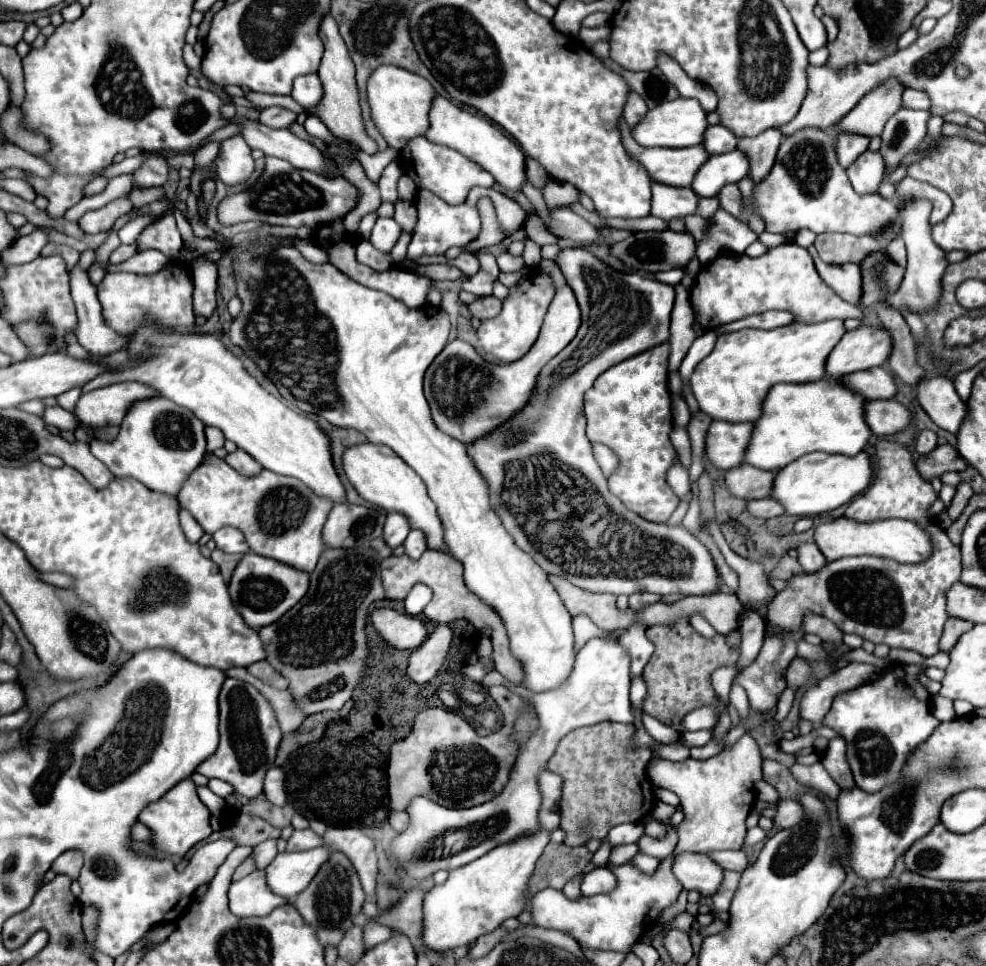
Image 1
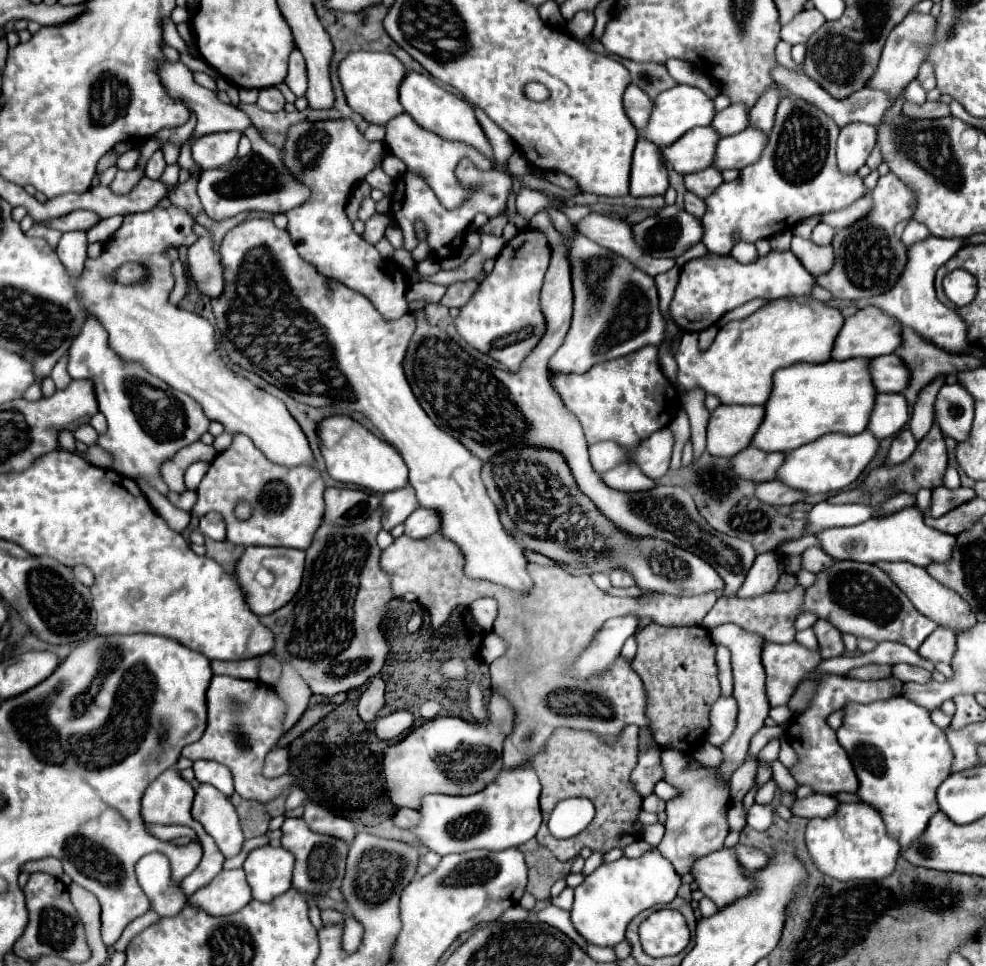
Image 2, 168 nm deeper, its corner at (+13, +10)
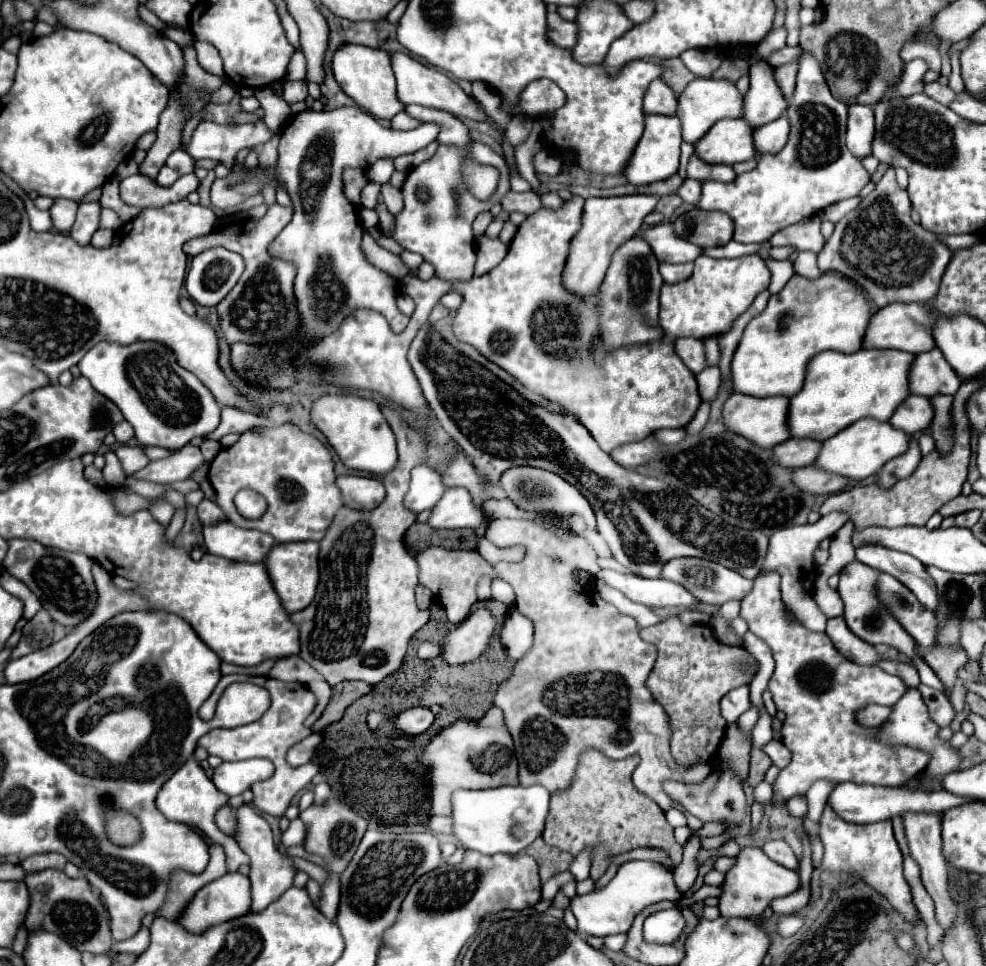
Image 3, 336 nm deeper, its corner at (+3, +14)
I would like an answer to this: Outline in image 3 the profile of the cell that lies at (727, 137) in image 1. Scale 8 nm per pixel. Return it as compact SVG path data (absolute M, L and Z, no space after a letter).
M766 63L750 67L750 89L744 97L744 119L752 127L766 125L782 117L788 109L788 101L778 89L772 69Z

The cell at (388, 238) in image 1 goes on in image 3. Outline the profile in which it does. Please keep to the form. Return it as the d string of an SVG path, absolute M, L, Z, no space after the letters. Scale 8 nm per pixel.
M368 181L368 183L364 185L364 189L362 189L362 207L366 207L366 209L374 209L374 207L376 207L378 193L380 193L380 185Z

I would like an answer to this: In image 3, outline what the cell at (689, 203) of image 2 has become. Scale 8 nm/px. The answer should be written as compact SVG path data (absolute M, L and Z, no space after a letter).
M684 179L684 183L678 187L678 197L682 197L682 201L696 205L700 199L700 181L694 179Z

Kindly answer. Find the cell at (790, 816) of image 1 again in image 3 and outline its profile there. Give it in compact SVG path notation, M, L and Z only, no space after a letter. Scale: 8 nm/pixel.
M842 783L842 785L836 785L836 789L828 797L828 803L848 823L876 823L876 821L890 821L892 817L902 817L904 813L936 813L936 815L944 815L948 809L966 805L968 801L964 797L954 797L954 793L950 793L946 789L922 791L922 789L908 789L908 787Z

